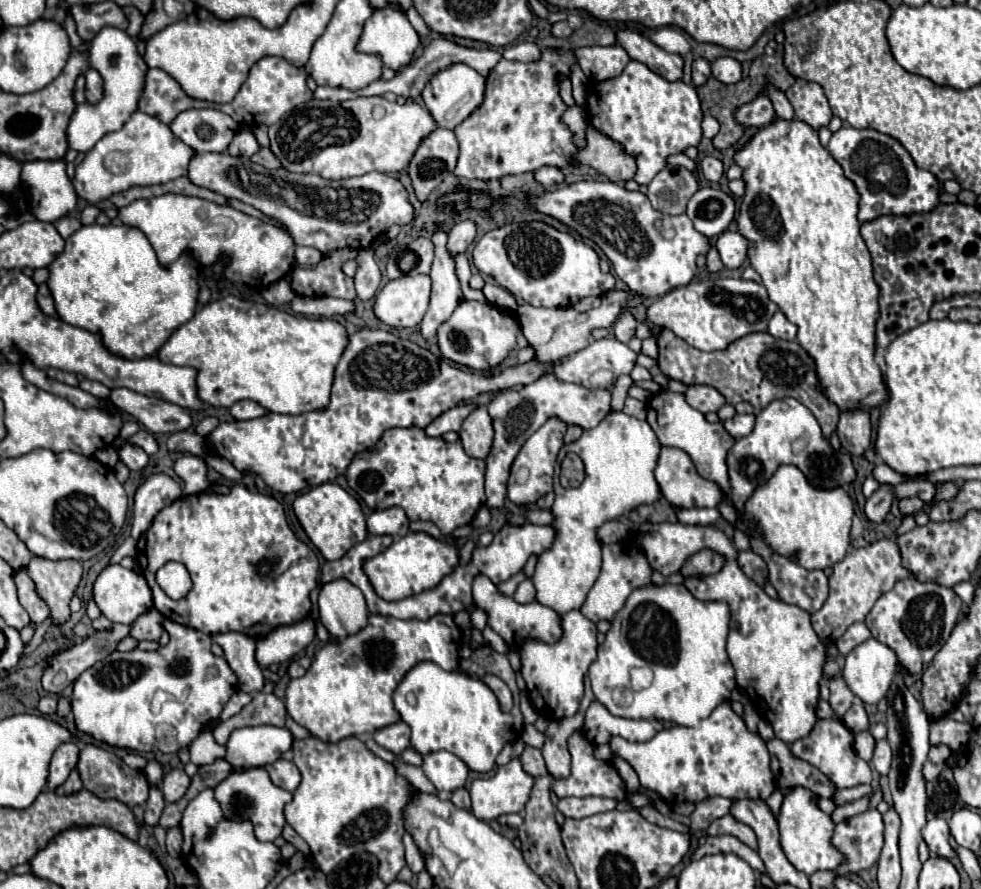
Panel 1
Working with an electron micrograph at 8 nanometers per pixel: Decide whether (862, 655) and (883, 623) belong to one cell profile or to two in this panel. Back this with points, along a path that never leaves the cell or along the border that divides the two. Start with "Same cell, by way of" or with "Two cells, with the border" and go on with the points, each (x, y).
Two cells, with the border (872, 637), (875, 638), (875, 640), (881, 642), (882, 645), (888, 646), (891, 650), (893, 650), (893, 652), (897, 655), (899, 666)

